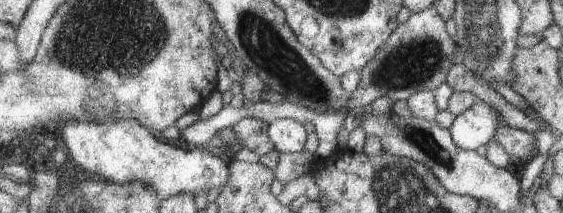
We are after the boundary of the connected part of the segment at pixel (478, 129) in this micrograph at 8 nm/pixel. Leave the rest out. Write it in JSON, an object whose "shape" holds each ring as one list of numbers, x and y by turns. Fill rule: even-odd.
{"shape":[[478,101,472,108,457,116,449,129,459,147,475,151,495,140,500,127,499,111,487,102]]}

